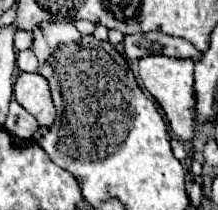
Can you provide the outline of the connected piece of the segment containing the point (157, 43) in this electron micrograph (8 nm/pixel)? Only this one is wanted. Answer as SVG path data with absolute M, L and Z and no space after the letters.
M160 31L124 35L122 45L124 45L126 57L132 61L138 61L152 53L160 53L160 55L168 55L168 57L190 57L190 59L200 59L200 55L202 55L188 41L160 33Z

